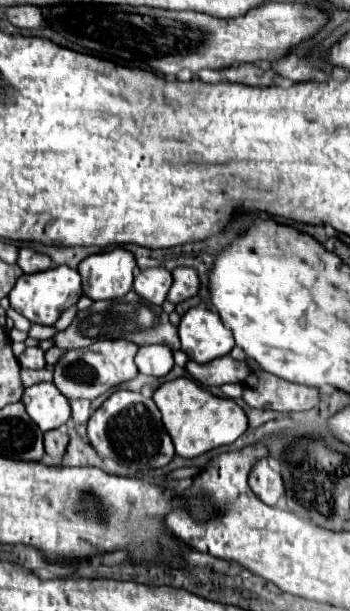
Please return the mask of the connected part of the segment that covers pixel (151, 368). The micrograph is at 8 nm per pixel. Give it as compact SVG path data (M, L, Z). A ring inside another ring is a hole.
M161 344L141 346L137 356L135 356L135 364L137 364L141 374L161 378L173 368L171 348L169 346L161 346Z

